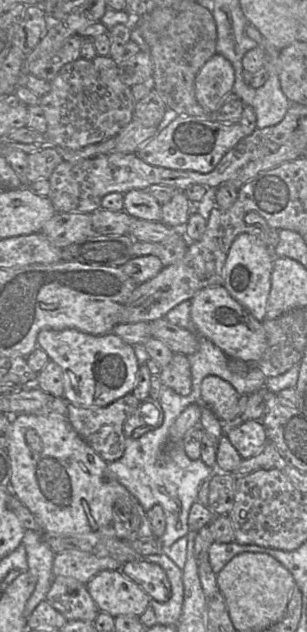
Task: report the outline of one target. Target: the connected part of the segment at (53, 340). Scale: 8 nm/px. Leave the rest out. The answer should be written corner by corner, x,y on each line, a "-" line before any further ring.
46,329
38,333
37,345
44,350
49,359
58,364
63,373
64,395
69,403
80,408
104,407
130,393
136,383
139,365
133,346
124,342
113,332
102,335
91,335
76,329

